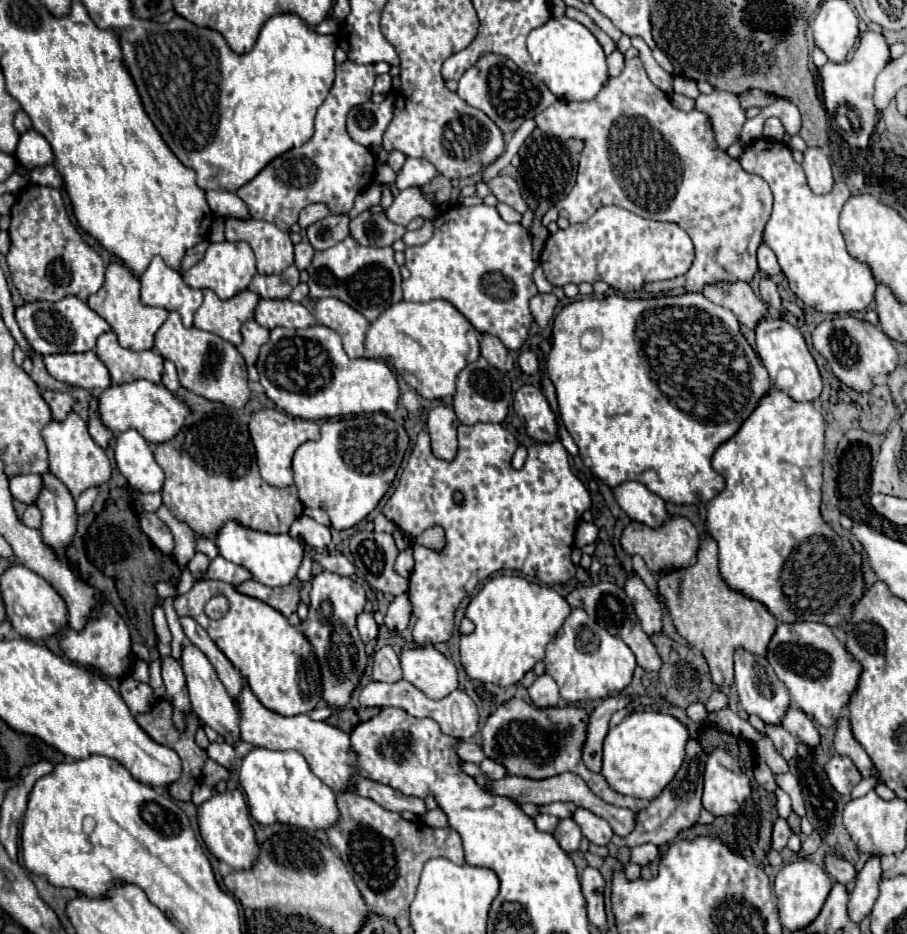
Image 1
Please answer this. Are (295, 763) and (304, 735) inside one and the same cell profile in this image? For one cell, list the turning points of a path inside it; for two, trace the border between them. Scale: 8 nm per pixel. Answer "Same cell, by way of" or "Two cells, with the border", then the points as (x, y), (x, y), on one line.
Two cells, with the border (254, 747), (265, 747), (273, 750), (296, 750), (305, 758), (313, 774), (316, 774), (335, 793)

